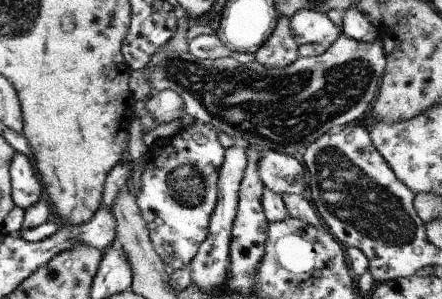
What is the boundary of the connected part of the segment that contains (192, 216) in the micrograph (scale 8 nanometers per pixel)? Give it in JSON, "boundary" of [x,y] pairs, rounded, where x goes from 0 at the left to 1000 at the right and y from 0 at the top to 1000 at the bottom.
{"boundary":[[[446,398],[443,411],[416,418],[398,452],[362,465],[333,502],[328,569],[317,585],[321,625],[317,645],[305,652],[308,686],[326,726],[353,846],[389,900],[412,900],[416,886],[425,886],[471,786],[475,726],[493,672],[493,582],[509,505],[509,492],[493,472],[493,438],[484,418],[457,411]]]}

